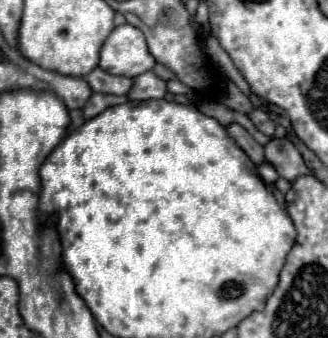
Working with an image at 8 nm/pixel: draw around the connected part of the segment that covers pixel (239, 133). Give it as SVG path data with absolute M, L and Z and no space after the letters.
M231 123L229 127L227 127L227 133L237 141L237 145L251 157L251 161L255 163L255 165L261 165L261 163L265 163L265 155L263 155L263 145L259 145L241 125L237 125L237 123Z

